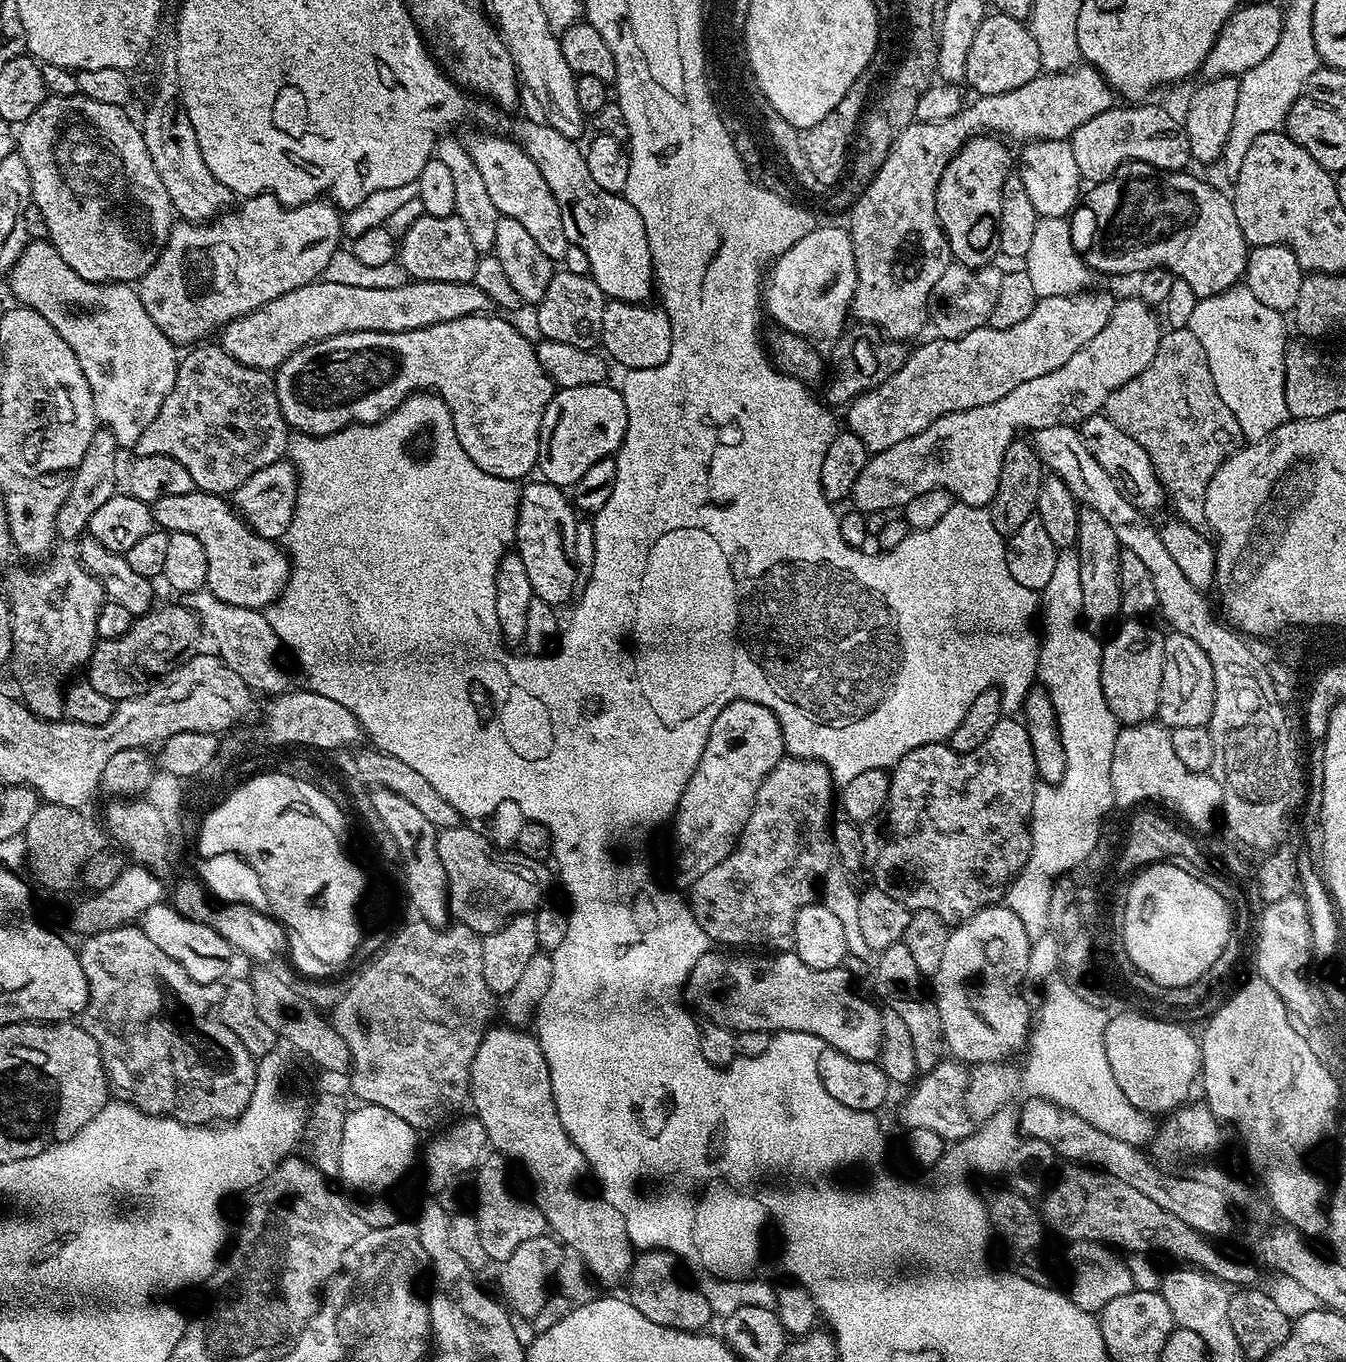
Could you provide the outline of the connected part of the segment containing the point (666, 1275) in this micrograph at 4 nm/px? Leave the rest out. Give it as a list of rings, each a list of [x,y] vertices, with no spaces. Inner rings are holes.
[[[650,1248],[641,1251],[633,1259],[632,1270],[627,1277],[627,1300],[650,1318],[650,1322],[658,1322],[658,1326],[670,1326],[674,1330],[698,1332],[707,1329],[707,1324],[712,1320],[714,1313],[713,1301],[707,1300],[700,1292],[699,1287],[683,1284],[676,1277],[676,1264],[678,1257],[672,1252],[661,1248]]]

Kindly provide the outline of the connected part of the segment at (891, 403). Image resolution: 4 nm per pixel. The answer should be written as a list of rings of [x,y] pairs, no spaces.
[[[1092,291],[1075,292],[1073,296],[1041,296],[1037,299],[1034,310],[1030,310],[1030,315],[1023,322],[1018,322],[1018,326],[1010,326],[1010,330],[994,330],[985,326],[970,330],[970,334],[962,338],[931,338],[916,349],[913,347],[905,365],[896,374],[877,388],[856,396],[847,405],[847,431],[853,432],[866,445],[869,453],[875,454],[918,434],[939,416],[998,402],[998,398],[1006,398],[1006,394],[1010,394],[1010,390],[1015,390],[1017,386],[1022,386],[1022,382],[1030,382],[1030,378],[1058,370],[1058,366],[1082,350],[1082,346],[1086,346],[1086,342],[1090,342],[1090,338],[1094,338],[1094,334],[1098,334],[1098,330],[1102,330],[1102,326],[1106,326],[1112,316],[1114,300],[1104,292]]]

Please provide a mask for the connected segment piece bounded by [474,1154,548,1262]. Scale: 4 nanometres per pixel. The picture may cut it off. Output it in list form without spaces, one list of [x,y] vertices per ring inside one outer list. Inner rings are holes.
[[[499,1154],[491,1155],[485,1155],[474,1172],[476,1175],[474,1215],[482,1247],[489,1261],[502,1262],[510,1258],[510,1254],[514,1254],[514,1250],[522,1246],[522,1242],[545,1235],[548,1223],[531,1199],[523,1200],[522,1197],[512,1193],[512,1188],[508,1185],[509,1161]]]

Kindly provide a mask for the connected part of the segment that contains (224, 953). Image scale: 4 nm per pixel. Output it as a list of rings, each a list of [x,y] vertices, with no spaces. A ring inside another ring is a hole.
[[[168,902],[150,906],[150,910],[146,910],[140,917],[138,924],[143,928],[146,938],[150,938],[150,942],[154,942],[154,946],[158,946],[162,954],[170,954],[170,958],[174,958],[174,962],[178,962],[182,970],[186,970],[186,974],[194,978],[194,982],[215,984],[229,975],[228,959],[234,956],[234,949],[209,924],[191,920]]]

